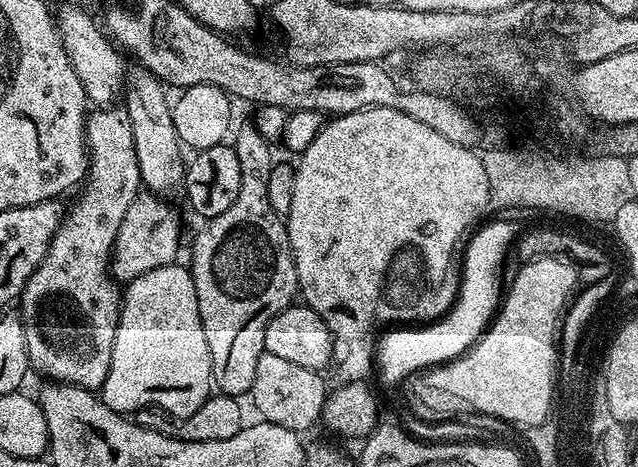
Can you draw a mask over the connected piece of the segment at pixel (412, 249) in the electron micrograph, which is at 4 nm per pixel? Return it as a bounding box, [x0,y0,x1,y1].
[366,236,467,334]

